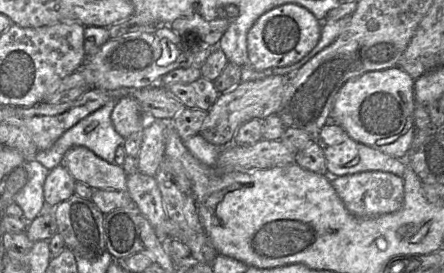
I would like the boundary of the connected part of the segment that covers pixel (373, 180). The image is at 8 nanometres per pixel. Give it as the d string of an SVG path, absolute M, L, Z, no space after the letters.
M365 171L356 174L330 177L332 186L353 215L368 218L399 210L404 201L404 180L391 172Z

